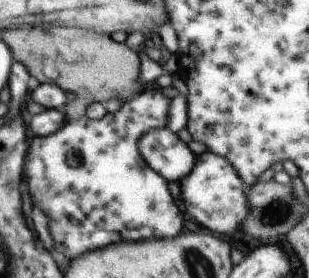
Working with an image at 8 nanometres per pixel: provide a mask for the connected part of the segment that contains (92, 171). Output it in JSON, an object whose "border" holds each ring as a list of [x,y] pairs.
{"border":[[[147,88],[137,98],[121,104],[114,113],[106,112],[105,116],[98,119],[83,115],[77,120],[65,120],[57,132],[28,140],[23,180],[27,182],[31,204],[39,206],[51,220],[47,230],[55,252],[71,260],[85,250],[101,248],[119,240],[133,242],[149,238],[171,238],[181,232],[184,227],[181,224],[181,212],[171,198],[172,187],[144,161],[139,151],[139,140],[145,133],[165,127],[169,101],[159,88]]]}

